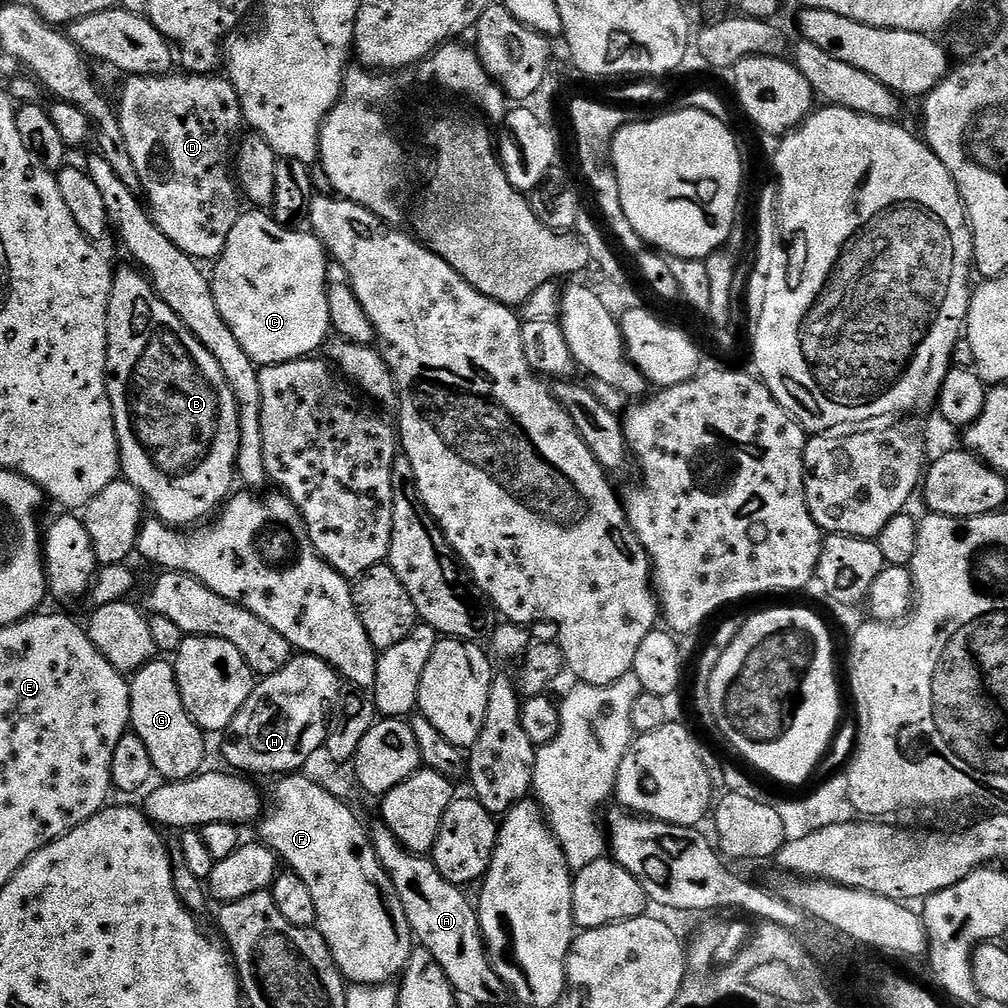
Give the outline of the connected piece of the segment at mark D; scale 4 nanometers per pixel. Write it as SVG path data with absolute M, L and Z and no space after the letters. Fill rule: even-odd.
M176 75L128 76L125 79L120 104L118 100L122 138L126 138L147 207L162 234L193 260L212 262L223 254L230 230L234 230L242 214L242 193L234 175L234 145L242 129L240 99L232 81L223 75Z

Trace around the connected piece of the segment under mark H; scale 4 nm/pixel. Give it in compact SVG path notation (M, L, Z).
M296 654L289 659L284 667L274 674L263 677L253 687L250 698L238 710L238 714L230 722L230 726L222 733L224 745L220 752L229 769L240 774L248 772L261 772L264 776L279 777L281 774L296 774L300 768L316 751L325 747L328 738L328 725L330 723L330 707L328 700L335 701L341 695L341 677L322 658L307 654Z

